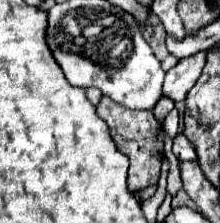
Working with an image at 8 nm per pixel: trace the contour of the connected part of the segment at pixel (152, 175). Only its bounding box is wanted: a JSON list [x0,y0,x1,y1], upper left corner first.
[96,96,164,194]

